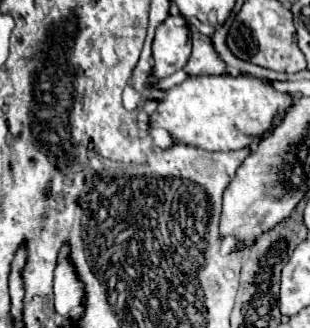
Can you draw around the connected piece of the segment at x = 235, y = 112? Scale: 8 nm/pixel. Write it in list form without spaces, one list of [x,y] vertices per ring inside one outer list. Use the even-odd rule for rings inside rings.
[[[199,75],[167,89],[157,111],[151,113],[149,125],[165,127],[175,143],[193,145],[207,151],[235,151],[255,147],[263,137],[273,133],[275,123],[293,103],[293,95],[277,91],[265,79],[247,75]]]

